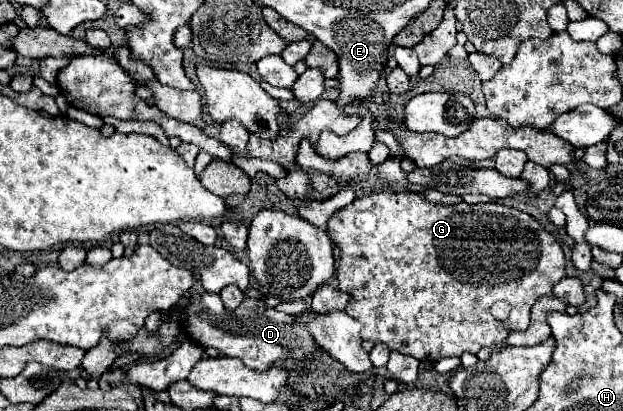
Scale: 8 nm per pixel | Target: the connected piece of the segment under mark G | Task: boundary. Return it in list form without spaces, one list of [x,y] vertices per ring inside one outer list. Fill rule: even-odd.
[[[400,191],[400,193],[370,193],[354,199],[348,207],[336,211],[328,219],[328,237],[332,243],[340,249],[340,263],[336,269],[336,279],[340,291],[346,291],[350,295],[350,301],[346,305],[346,313],[350,313],[354,319],[358,319],[364,325],[362,339],[370,339],[374,343],[386,343],[392,351],[398,351],[402,355],[410,355],[418,361],[436,363],[442,357],[460,357],[464,351],[478,353],[480,347],[492,347],[502,345],[508,337],[508,331],[526,331],[530,323],[530,309],[542,295],[552,295],[552,287],[564,277],[566,259],[564,251],[560,247],[560,241],[554,233],[550,233],[540,221],[536,221],[526,211],[506,207],[502,203],[458,203],[458,205],[436,205],[424,199],[420,193]]]

